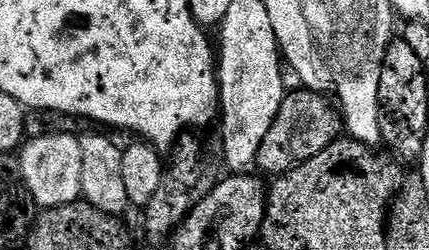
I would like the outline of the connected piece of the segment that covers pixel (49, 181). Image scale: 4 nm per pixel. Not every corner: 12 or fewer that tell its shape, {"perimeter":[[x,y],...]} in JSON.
{"perimeter":[[79,136],[31,137],[17,159],[43,210],[83,194]]}

